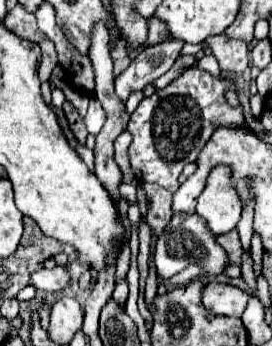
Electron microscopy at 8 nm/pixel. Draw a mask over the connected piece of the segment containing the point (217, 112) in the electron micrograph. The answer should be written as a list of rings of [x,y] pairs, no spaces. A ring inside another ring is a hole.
[[[192,66],[164,90],[144,98],[128,124],[132,134],[128,156],[136,178],[142,182],[158,182],[176,192],[182,168],[196,160],[216,126],[240,126],[246,122],[240,108],[230,108],[226,104],[224,92],[228,88],[234,88],[230,78],[214,78],[206,70]]]

